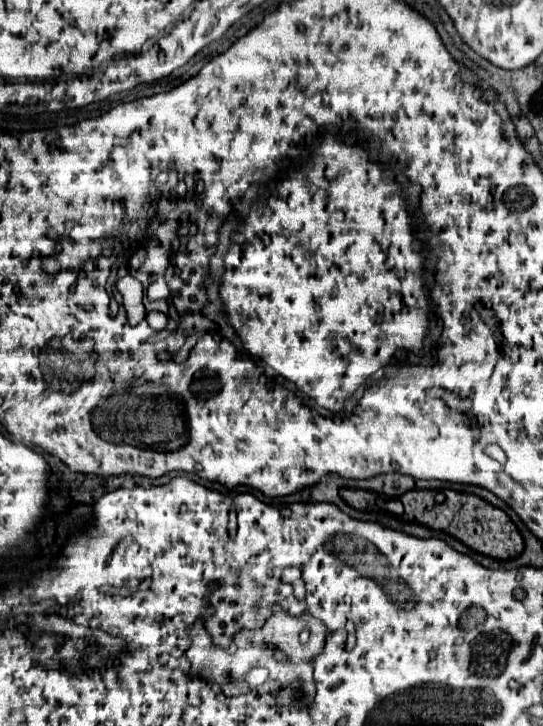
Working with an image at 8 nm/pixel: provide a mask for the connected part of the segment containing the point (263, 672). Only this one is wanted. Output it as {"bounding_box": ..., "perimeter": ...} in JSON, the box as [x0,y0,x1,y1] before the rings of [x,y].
{"bounding_box":[246,667,269,693],"perimeter":[[[258,667],[258,668],[251,668],[251,670],[246,675],[246,682],[251,687],[251,692],[247,693],[255,693],[256,688],[259,685],[265,683],[269,678],[269,671],[267,668]]]}

